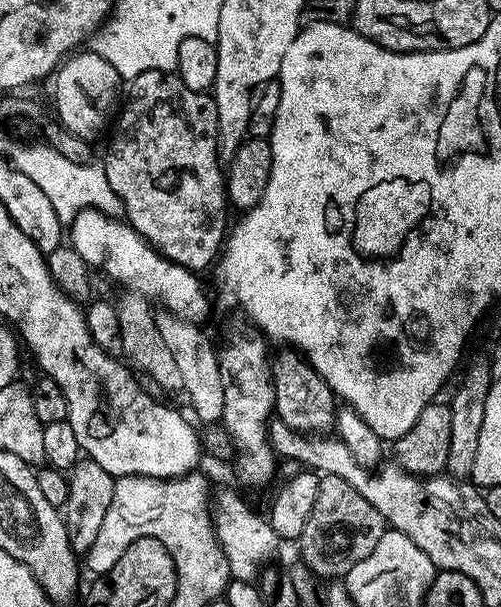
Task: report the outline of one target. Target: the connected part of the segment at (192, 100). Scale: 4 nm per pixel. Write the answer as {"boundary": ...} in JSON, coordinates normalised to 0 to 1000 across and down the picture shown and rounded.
{"boundary":[[[317,110],[285,115],[261,129],[257,140],[263,142],[257,147],[253,142],[251,160],[263,168],[238,181],[222,208],[224,234],[216,239],[216,254],[204,264],[208,287],[212,295],[220,295],[220,308],[228,308],[228,321],[244,328],[253,369],[333,430],[401,446],[423,428],[423,435],[433,428],[457,369],[451,285],[435,250],[431,165],[423,161],[421,152],[379,150],[357,124],[343,117],[325,120]]]}

